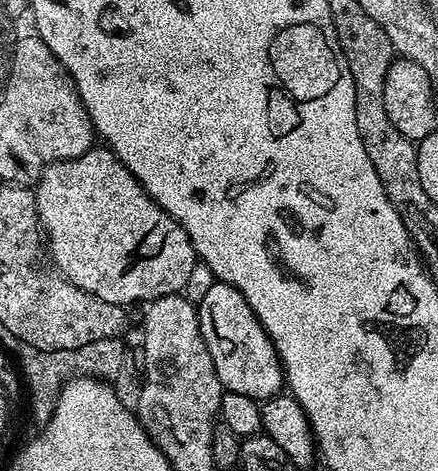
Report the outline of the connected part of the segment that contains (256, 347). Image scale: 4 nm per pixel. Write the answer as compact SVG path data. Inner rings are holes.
M214 280L211 291L207 291L197 305L197 318L207 351L211 351L211 363L215 363L215 371L228 392L251 395L251 399L259 402L282 392L283 374L279 355L255 311L251 311L247 299L238 289Z

